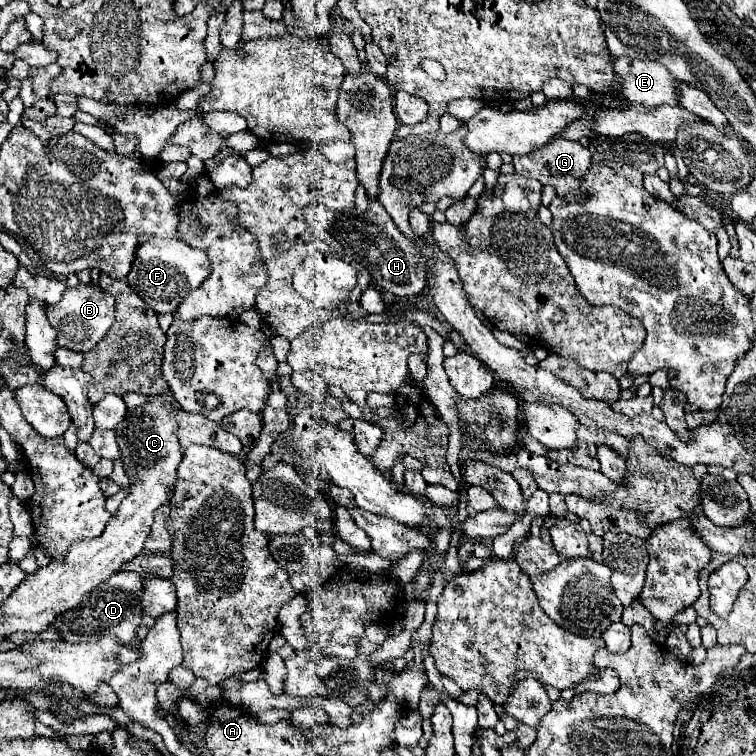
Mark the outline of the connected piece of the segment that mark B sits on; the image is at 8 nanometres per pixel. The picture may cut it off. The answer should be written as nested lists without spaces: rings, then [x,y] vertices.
[[[78,284],[76,288],[64,290],[64,296],[56,306],[46,306],[46,316],[58,332],[58,346],[74,352],[88,352],[102,340],[104,332],[114,324],[114,298],[98,290],[94,284]]]

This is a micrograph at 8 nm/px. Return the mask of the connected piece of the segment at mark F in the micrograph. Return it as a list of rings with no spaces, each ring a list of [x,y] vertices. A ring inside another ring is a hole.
[[[140,236],[140,248],[136,248],[136,260],[132,262],[128,284],[148,304],[148,308],[152,308],[156,314],[166,314],[176,312],[184,296],[188,296],[190,290],[198,288],[208,278],[208,274],[210,264],[204,250],[192,248],[178,238]],[[184,274],[190,274],[190,280],[184,280]]]

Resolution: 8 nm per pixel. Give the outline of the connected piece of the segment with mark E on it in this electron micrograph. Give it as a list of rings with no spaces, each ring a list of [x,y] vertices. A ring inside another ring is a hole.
[[[630,58],[614,60],[614,72],[624,82],[622,94],[646,108],[672,106],[676,100],[676,78],[660,62],[642,62]]]

